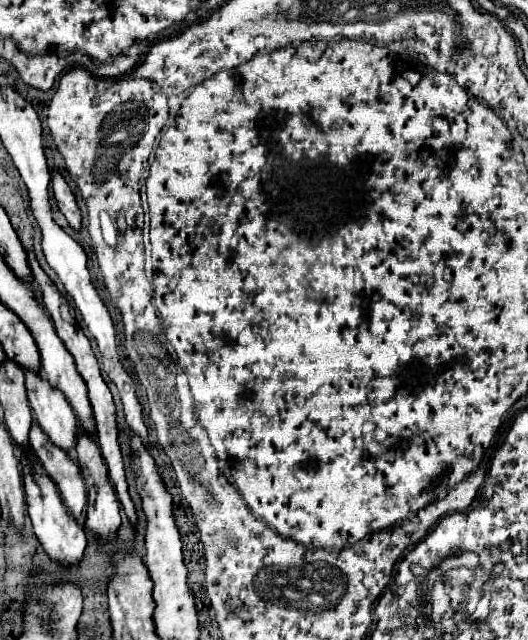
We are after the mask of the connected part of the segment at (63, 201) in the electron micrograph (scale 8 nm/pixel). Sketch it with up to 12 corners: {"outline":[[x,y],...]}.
{"outline":[[53,172],[57,206],[73,230],[81,230],[79,206],[69,184]]}

